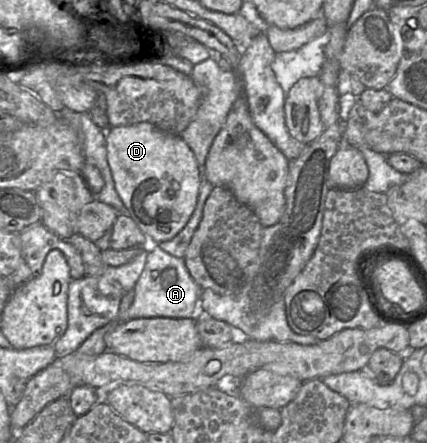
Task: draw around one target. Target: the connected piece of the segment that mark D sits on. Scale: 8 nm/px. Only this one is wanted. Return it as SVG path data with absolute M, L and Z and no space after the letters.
M140 122L111 128L107 151L116 191L149 243L159 244L175 237L189 221L200 188L199 166L187 143L180 135Z

